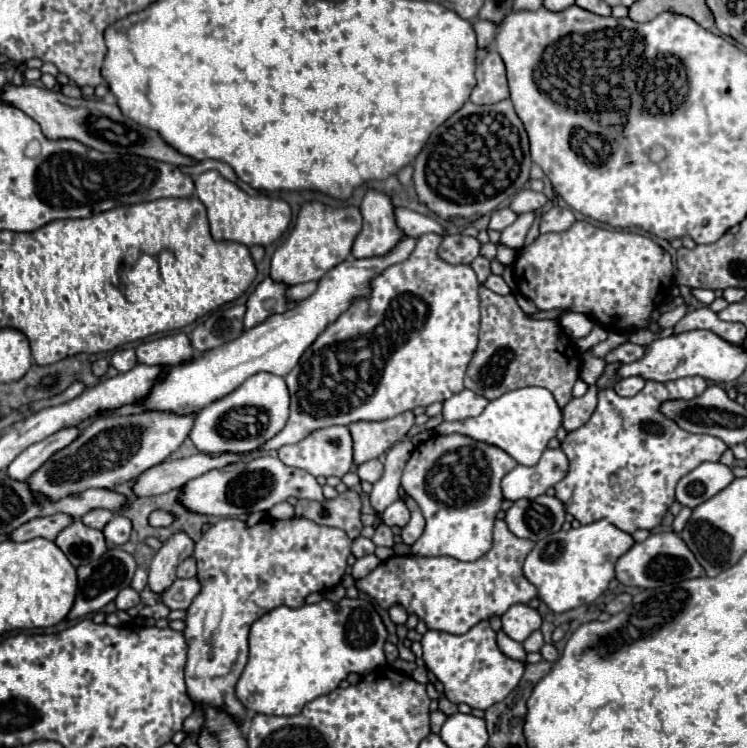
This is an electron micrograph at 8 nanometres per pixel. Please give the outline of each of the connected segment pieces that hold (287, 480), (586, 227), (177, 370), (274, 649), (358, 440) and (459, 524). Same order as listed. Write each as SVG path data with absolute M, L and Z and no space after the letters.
M259 456L247 462L229 464L219 470L209 470L187 482L181 490L183 494L179 494L179 498L183 498L183 504L189 510L219 518L245 518L253 512L265 512L271 510L275 504L285 502L289 496L325 500L315 476L301 468L291 468L283 464L277 456Z
M589 220L575 222L569 230L559 234L541 234L533 244L529 244L513 262L513 276L519 292L529 298L539 310L567 310L567 312L581 312L591 316L607 332L633 332L633 330L651 330L661 332L661 326L651 320L653 308L661 302L671 288L671 274L673 264L667 250L655 244L651 238L641 236L632 231L607 230L603 223Z
M405 236L387 256L363 258L363 260L349 258L341 262L339 266L329 270L319 280L319 288L311 298L297 302L291 310L287 310L287 314L273 314L263 324L243 332L233 342L227 342L227 346L219 346L215 350L197 354L191 364L173 366L171 370L165 372L163 380L153 386L151 394L139 406L123 406L123 410L103 412L103 414L133 414L133 412L143 412L143 410L165 410L165 412L179 412L179 414L199 412L203 410L203 406L209 406L211 402L233 392L247 378L259 372L269 372L275 376L289 374L293 366L299 362L301 354L325 330L325 326L331 324L343 310L347 310L353 298L367 296L369 280L375 274L383 272L385 268L397 262L403 262L415 248L415 242L417 242L415 238Z
M343 598L339 602L321 600L317 604L303 604L299 608L279 606L265 616L261 616L249 632L249 662L235 686L239 702L249 712L259 714L277 714L277 716L293 716L303 710L305 704L315 700L317 696L329 694L335 690L341 680L349 674L371 674L379 666L385 666L383 644L387 640L387 630L373 608L373 604L365 598Z
M411 410L397 414L395 418L379 420L379 422L353 422L349 424L353 436L353 460L355 464L363 464L367 460L379 458L387 452L395 442L399 442L415 422L415 414Z
M435 434L427 442L419 444L413 450L401 478L401 488L405 490L407 496L411 496L419 504L427 522L425 532L411 546L411 554L413 556L451 556L463 562L473 562L483 554L487 554L491 548L493 522L503 502L501 478L515 466L517 462L507 452L499 450L497 446L487 446L485 442L475 442L463 434L449 434L449 436Z

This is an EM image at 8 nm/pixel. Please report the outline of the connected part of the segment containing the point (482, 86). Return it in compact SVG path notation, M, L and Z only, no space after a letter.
M491 48L487 58L477 66L475 72L477 86L471 92L471 102L475 104L495 104L509 98L507 78L505 78L505 64L501 56Z

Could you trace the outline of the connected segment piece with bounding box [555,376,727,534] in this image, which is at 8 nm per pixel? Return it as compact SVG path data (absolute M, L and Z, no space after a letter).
M699 376L679 378L675 382L645 382L645 388L631 396L621 398L613 388L603 388L599 392L599 404L589 422L573 432L561 442L561 450L569 458L567 476L555 484L555 496L563 502L565 512L569 512L581 524L591 524L595 520L609 520L619 530L633 534L635 530L653 530L661 524L671 504L675 502L675 484L679 478L689 474L701 462L719 462L721 454L727 450L727 444L721 438L707 434L691 434L677 426L671 418L661 412L661 404L667 400L693 400L701 396L707 388L707 382Z

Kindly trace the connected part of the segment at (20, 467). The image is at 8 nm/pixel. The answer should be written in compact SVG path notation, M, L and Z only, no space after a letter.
M67 428L67 430L59 430L55 434L51 434L49 438L25 448L7 468L9 476L15 480L27 480L33 472L37 472L55 452L63 450L65 446L69 446L73 440L77 440L79 436L79 428Z

